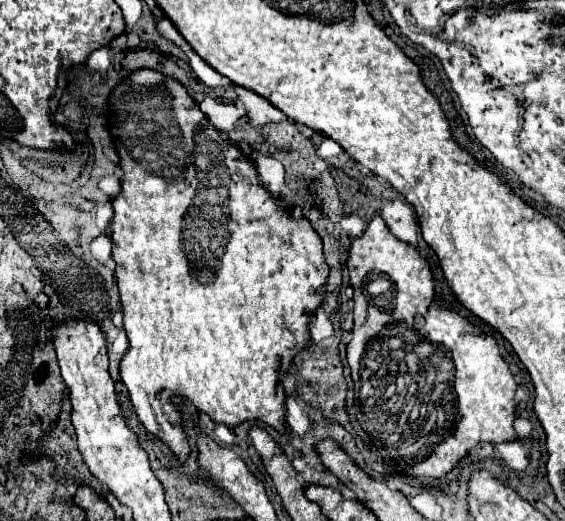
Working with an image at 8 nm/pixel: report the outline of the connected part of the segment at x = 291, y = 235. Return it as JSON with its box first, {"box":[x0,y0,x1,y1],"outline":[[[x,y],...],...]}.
{"box":[107,70,329,464],"outline":[[[135,70],[127,82],[123,82],[117,92],[109,98],[111,110],[113,110],[113,122],[109,126],[109,132],[115,140],[115,148],[121,158],[123,168],[123,182],[121,182],[121,194],[113,198],[113,222],[107,230],[107,236],[113,240],[113,260],[117,264],[115,278],[119,286],[119,296],[123,304],[123,324],[129,338],[129,350],[125,352],[119,372],[121,380],[125,382],[131,404],[135,408],[137,418],[145,426],[147,432],[157,436],[163,444],[169,446],[169,450],[177,456],[179,464],[183,464],[189,454],[191,446],[187,442],[187,434],[183,428],[181,418],[181,406],[173,402],[175,398],[191,402],[197,412],[205,412],[213,422],[225,424],[225,426],[239,426],[247,420],[263,420],[271,428],[275,428],[279,434],[287,432],[287,394],[283,384],[279,384],[281,366],[285,360],[285,366],[291,364],[291,360],[309,346],[311,332],[309,332],[309,320],[315,314],[315,310],[323,304],[323,292],[321,288],[327,284],[329,266],[323,258],[323,244],[317,232],[311,228],[311,224],[305,218],[293,218],[289,212],[281,208],[281,202],[273,198],[269,190],[259,186],[257,170],[253,166],[253,160],[243,154],[239,148],[235,148],[231,142],[221,138],[221,134],[213,128],[213,124],[207,120],[207,116],[199,110],[195,100],[187,94],[187,90],[171,78],[163,76],[157,70]]]}

